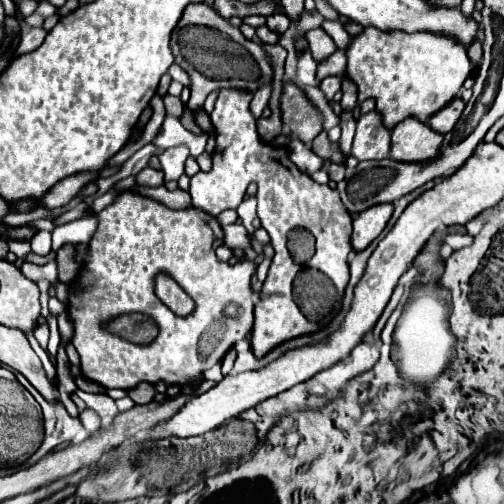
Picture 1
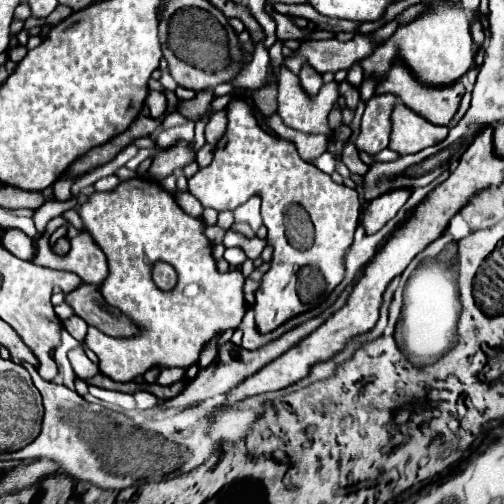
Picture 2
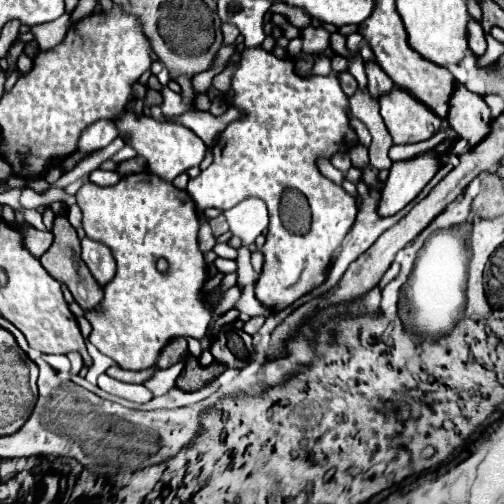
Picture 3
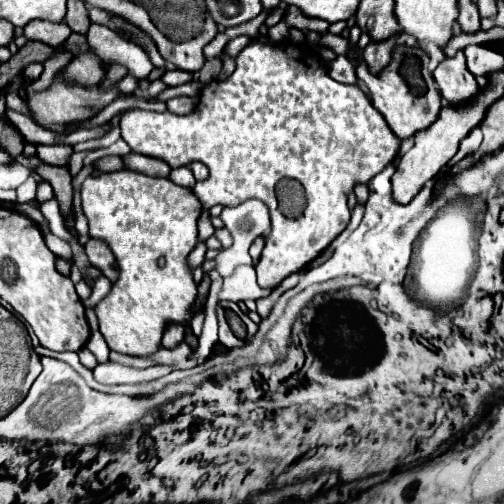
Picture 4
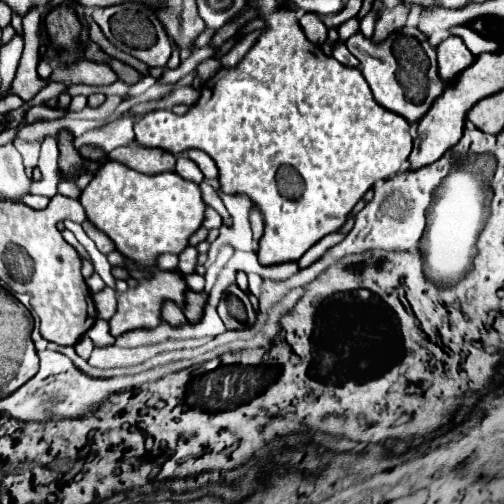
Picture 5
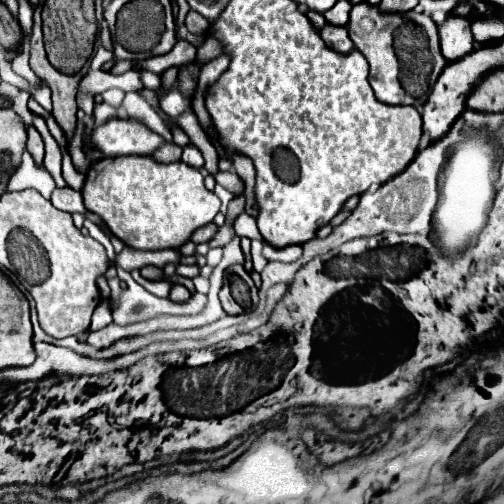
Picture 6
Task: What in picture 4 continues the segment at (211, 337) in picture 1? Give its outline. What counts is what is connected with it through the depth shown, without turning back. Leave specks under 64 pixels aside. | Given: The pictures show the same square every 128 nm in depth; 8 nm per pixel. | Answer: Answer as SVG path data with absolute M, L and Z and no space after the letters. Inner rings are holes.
M118 170L100 176L88 176L82 184L82 208L88 218L90 238L104 240L116 256L120 268L118 280L112 284L110 292L94 306L98 318L98 330L104 336L110 350L126 356L150 356L160 348L162 334L168 324L188 324L194 318L196 302L196 282L188 266L188 254L198 242L196 220L202 212L190 188L174 184L170 178L152 178L132 170ZM158 258L166 258L166 266L158 266Z

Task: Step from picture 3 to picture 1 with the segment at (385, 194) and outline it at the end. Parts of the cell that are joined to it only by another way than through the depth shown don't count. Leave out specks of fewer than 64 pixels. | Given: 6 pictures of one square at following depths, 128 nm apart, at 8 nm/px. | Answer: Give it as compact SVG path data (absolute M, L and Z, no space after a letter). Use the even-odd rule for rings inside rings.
M378 204L376 208L368 208L352 220L352 250L364 250L368 244L384 230L388 218L392 214L390 204Z

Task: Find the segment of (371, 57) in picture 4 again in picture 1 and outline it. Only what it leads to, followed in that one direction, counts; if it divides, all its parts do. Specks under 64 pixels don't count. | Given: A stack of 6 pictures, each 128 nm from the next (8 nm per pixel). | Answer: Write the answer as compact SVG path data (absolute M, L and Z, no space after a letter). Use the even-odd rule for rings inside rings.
M368 112L356 122L356 136L352 144L352 156L356 160L384 160L388 158L390 132L380 124L376 112Z

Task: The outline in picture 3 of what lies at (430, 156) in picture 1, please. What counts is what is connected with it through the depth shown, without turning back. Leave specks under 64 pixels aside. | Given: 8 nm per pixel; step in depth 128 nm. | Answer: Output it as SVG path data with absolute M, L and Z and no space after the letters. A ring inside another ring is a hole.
M394 88L380 100L380 114L394 144L422 142L442 128L442 120L434 112L428 112L424 104L418 104L400 88Z

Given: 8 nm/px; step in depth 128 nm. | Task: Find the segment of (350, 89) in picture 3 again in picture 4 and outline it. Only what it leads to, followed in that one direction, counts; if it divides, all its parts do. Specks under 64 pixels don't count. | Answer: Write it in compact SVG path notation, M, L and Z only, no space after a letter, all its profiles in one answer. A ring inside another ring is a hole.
M338 56L338 58L330 64L328 74L330 74L336 82L342 82L342 84L356 84L354 64L352 64L346 56Z

